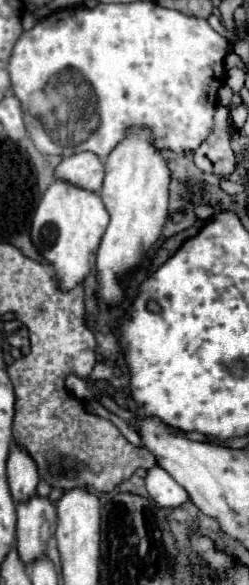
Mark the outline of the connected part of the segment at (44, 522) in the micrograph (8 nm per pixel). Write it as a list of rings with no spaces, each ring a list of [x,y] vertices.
[[[31,498],[17,506],[17,554],[27,566],[45,556],[47,540],[55,534],[57,512],[49,498]]]

